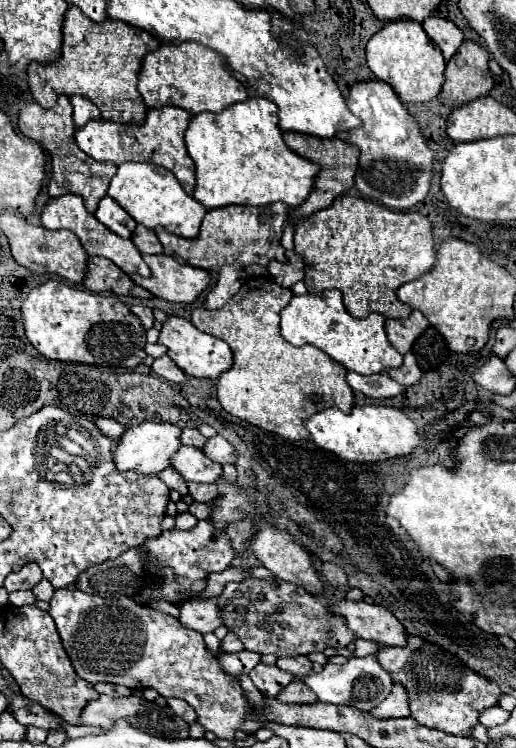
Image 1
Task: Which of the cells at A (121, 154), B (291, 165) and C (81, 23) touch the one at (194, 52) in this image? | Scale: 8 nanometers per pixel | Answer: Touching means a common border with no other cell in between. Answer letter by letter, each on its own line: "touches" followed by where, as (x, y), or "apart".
A: touches (172, 105)
B: touches (222, 110)
C: touches (137, 83)

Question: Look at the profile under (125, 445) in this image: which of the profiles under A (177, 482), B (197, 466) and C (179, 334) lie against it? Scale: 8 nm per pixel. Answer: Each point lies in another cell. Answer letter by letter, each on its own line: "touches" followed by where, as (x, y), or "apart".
A: touches (163, 469)
B: touches (174, 454)
C: apart

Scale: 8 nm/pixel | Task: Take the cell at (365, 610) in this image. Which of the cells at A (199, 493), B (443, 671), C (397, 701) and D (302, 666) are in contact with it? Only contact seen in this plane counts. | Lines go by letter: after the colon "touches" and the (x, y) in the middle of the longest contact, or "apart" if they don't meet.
A: apart
B: touches (397, 646)
C: apart
D: apart

